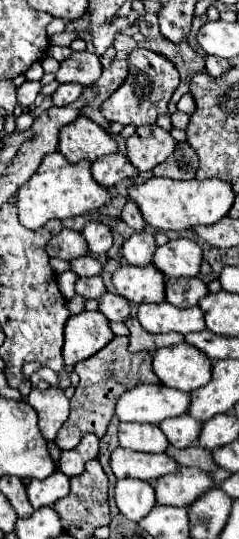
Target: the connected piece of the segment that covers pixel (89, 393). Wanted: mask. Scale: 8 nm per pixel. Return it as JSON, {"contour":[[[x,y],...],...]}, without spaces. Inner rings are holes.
{"contour":[[[115,335],[113,341],[107,343],[99,353],[95,353],[95,357],[89,357],[87,361],[75,365],[75,373],[79,375],[79,385],[75,387],[75,395],[71,397],[71,415],[59,429],[55,439],[59,449],[73,449],[85,433],[103,437],[115,413],[115,401],[123,391],[141,383],[159,383],[151,369],[151,355],[147,351],[127,351],[127,337],[119,335]]]}

